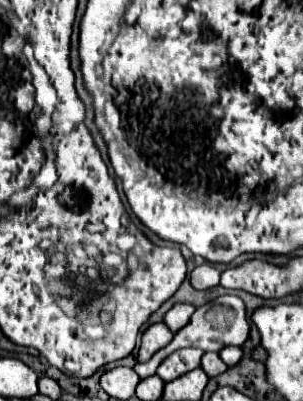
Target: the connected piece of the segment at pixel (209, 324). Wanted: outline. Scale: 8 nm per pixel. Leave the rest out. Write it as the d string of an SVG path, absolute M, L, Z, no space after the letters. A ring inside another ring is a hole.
M223 295L211 301L211 303L203 305L203 307L197 307L197 311L193 313L193 317L189 321L189 325L185 325L181 331L177 331L173 341L167 347L157 351L149 361L137 363L133 369L141 379L145 379L145 377L155 375L157 367L161 365L161 361L165 357L169 357L177 349L197 347L197 349L203 349L203 351L217 351L219 353L223 347L229 347L229 345L241 347L247 339L249 339L249 321L247 321L247 313L245 313L245 303L237 295Z

